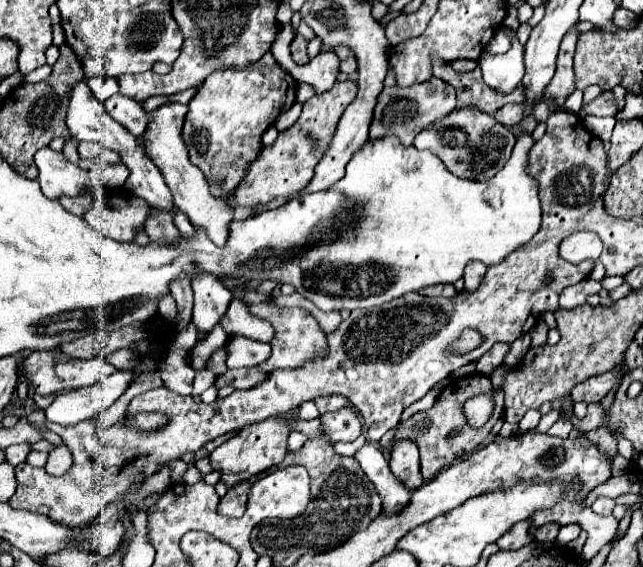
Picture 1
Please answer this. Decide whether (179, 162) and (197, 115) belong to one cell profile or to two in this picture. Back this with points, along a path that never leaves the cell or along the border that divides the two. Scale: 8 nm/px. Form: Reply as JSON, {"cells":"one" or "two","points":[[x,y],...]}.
{"cells":"two","points":[[188,105],[189,111],[185,115],[182,138],[188,151],[189,159],[193,165],[199,167],[205,174],[211,193],[216,198],[226,198]]}

